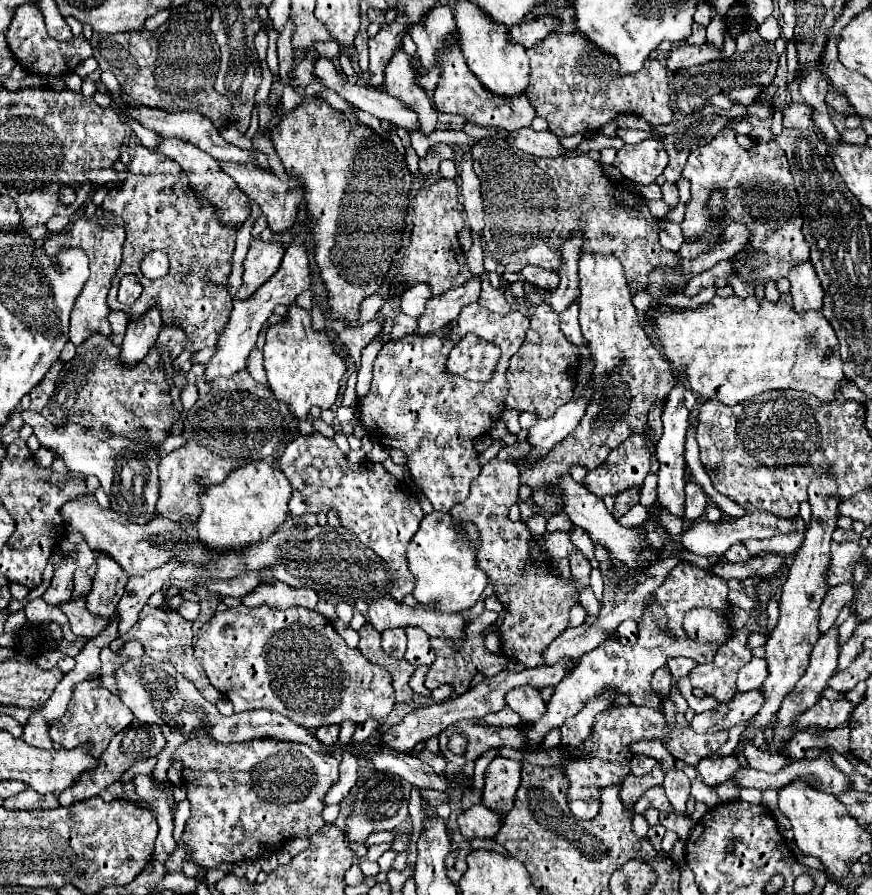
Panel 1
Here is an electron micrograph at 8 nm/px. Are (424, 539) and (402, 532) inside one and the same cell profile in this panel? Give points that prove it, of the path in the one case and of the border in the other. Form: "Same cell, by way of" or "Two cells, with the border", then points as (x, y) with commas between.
Two cells, with the border (413, 594), (416, 578), (412, 571), (410, 571), (406, 551), (409, 550), (410, 541), (418, 532), (425, 514)

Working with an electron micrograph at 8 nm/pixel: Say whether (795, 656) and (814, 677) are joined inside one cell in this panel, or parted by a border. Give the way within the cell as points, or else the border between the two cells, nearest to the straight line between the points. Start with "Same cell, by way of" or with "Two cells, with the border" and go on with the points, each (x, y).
Two cells, with the border (777, 715), (784, 697), (794, 689), (796, 683), (806, 673), (806, 669), (809, 667), (810, 655), (821, 634)

